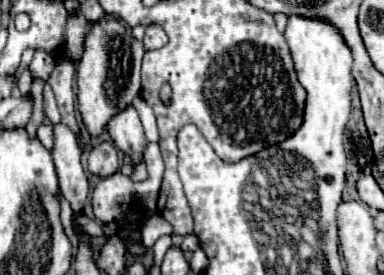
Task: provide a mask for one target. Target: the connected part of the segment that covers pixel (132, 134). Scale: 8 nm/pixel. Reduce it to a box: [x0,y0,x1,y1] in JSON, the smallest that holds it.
[106,106,148,164]

